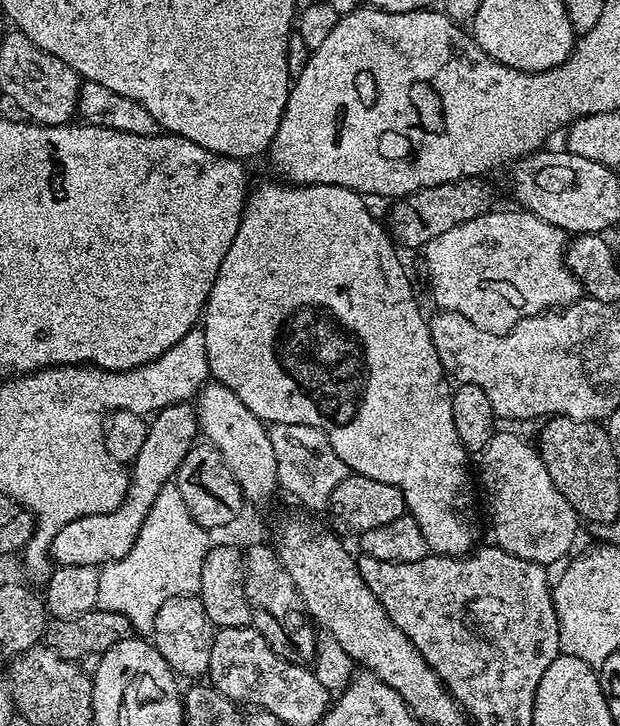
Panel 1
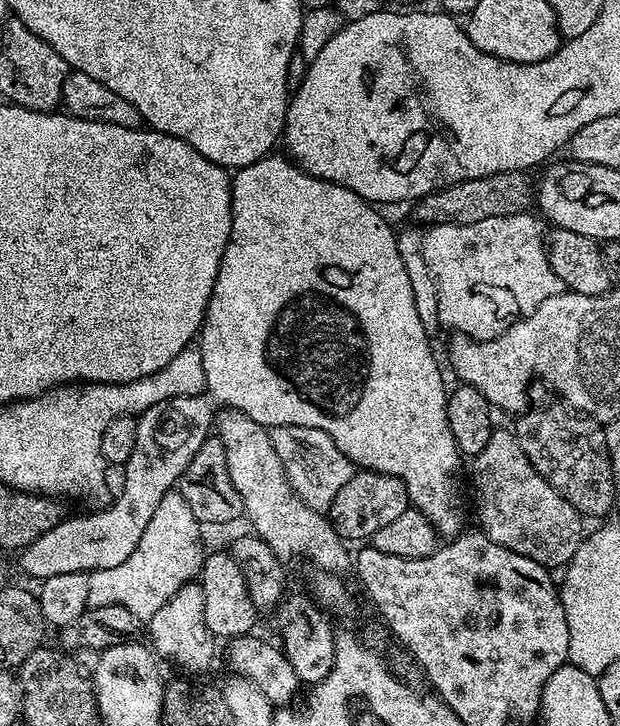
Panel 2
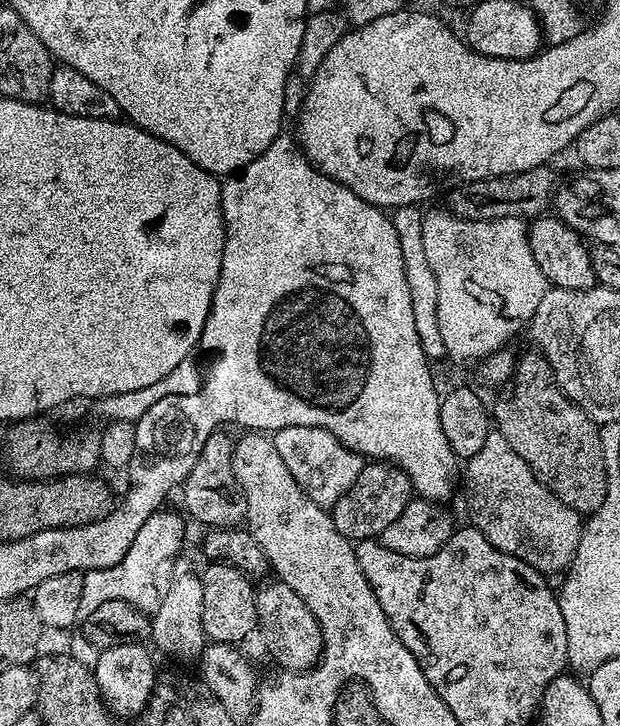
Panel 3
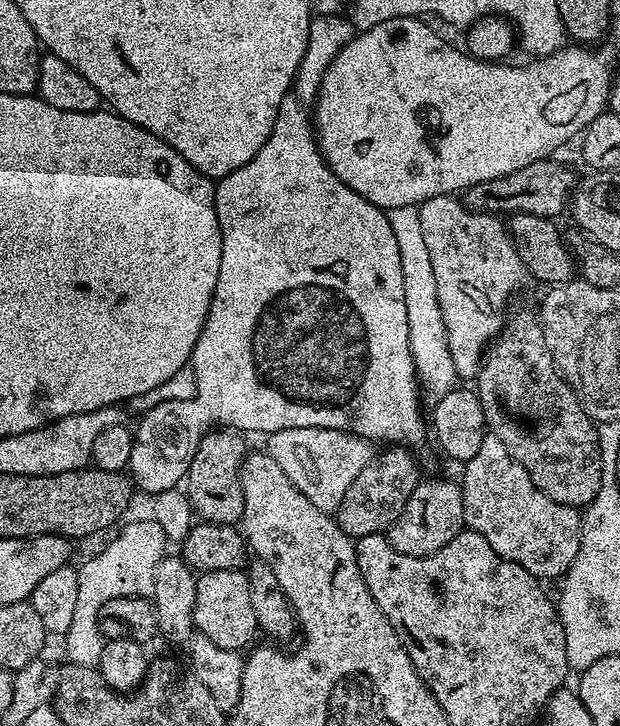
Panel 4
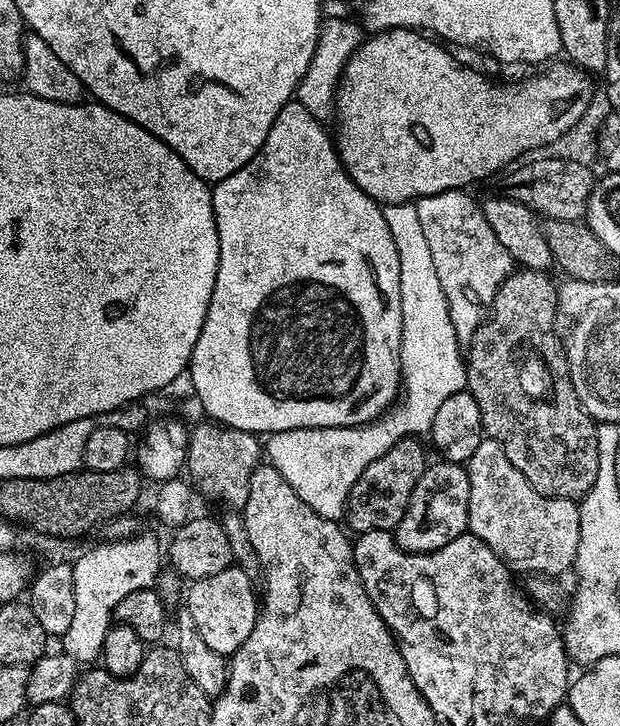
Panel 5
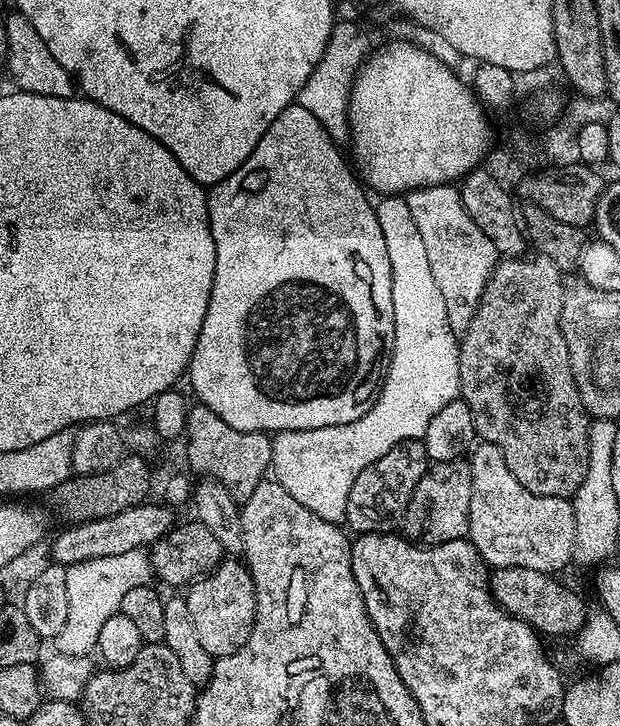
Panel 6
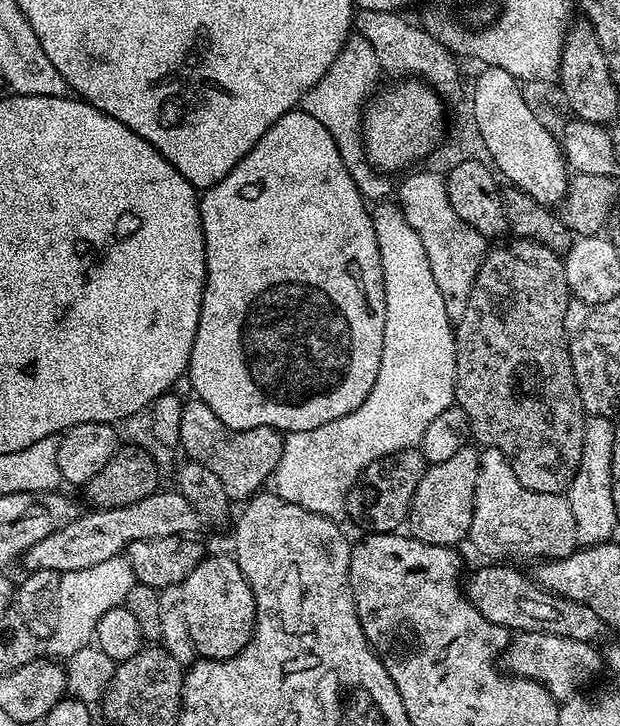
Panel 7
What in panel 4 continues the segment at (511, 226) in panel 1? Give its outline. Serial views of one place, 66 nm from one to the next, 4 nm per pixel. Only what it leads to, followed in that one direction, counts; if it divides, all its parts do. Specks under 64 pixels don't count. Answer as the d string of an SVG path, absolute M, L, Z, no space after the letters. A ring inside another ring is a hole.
M455 195L430 198L419 205L422 218L422 235L434 266L434 282L438 286L438 306L442 310L442 322L446 326L446 342L450 346L450 358L454 358L454 370L461 381L468 382L480 371L482 353L495 340L506 323L504 307L508 299L523 286L526 273L518 250L510 238L505 221L491 212L469 212Z

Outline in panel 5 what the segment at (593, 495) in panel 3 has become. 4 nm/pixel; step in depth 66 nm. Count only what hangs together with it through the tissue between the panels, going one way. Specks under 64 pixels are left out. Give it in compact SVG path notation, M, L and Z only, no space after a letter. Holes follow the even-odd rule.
M516 270L512 275L507 276L502 282L500 289L496 291L496 297L492 300L490 311L492 317L481 319L472 335L471 340L466 344L466 371L468 373L467 391L472 393L474 402L478 402L480 411L480 427L486 433L487 439L496 440L502 446L506 458L514 465L519 472L538 490L538 494L543 496L552 496L555 500L574 500L579 501L580 497L585 496L592 488L596 480L596 471L600 465L598 455L598 441L596 439L597 425L591 416L588 415L585 407L581 404L580 399L576 397L576 392L572 389L572 379L568 369L568 359L564 357L564 349L561 345L560 338L556 334L553 320L556 315L556 293L557 285L552 285L552 280L544 272L533 272L531 270Z

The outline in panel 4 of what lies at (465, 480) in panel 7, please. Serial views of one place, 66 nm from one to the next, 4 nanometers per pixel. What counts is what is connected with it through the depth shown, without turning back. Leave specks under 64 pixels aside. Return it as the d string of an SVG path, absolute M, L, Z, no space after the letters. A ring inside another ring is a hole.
M421 479L420 485L410 494L406 506L402 506L402 514L392 523L386 535L388 544L394 550L411 556L429 556L446 542L450 542L465 527L464 507L459 483L452 480Z

